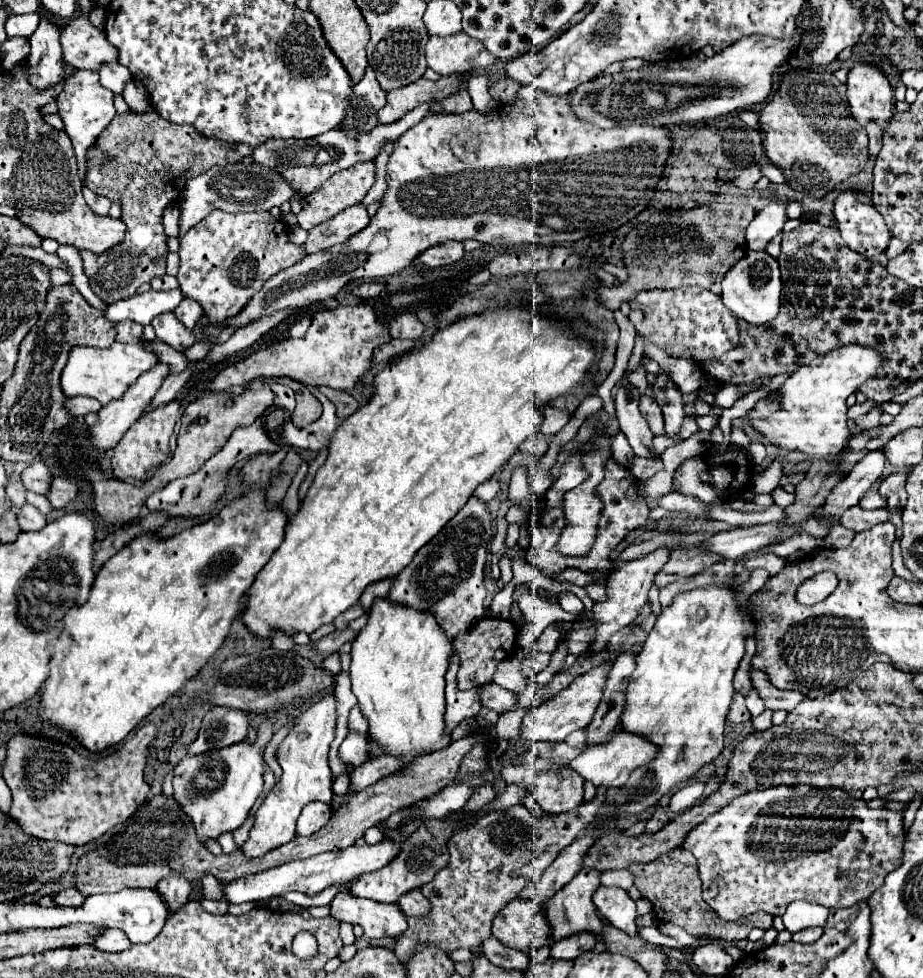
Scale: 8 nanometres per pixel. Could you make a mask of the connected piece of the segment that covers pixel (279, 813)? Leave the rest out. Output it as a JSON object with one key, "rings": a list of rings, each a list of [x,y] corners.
{"rings":[[[324,696],[318,704],[308,708],[296,718],[296,726],[284,738],[278,750],[278,762],[282,766],[282,778],[266,796],[256,814],[256,824],[250,830],[248,840],[242,844],[246,858],[258,858],[266,852],[290,842],[296,834],[296,820],[308,802],[332,800],[332,770],[328,766],[328,748],[336,730],[336,698]]]}

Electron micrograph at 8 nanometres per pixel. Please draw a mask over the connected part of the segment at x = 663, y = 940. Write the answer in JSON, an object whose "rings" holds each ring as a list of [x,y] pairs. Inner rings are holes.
{"rings":[[[656,926],[645,927],[641,929],[638,934],[645,940],[648,940],[648,942],[652,942],[656,945],[672,947],[684,954],[693,952],[691,948],[682,946],[673,938],[662,934]]]}

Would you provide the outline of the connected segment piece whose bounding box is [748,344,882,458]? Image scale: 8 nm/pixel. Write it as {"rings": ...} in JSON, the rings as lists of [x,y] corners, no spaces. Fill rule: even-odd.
{"rings":[[[856,344],[836,348],[826,356],[816,356],[808,366],[800,366],[778,390],[774,400],[758,400],[748,412],[750,426],[758,430],[766,442],[786,448],[800,450],[816,458],[836,458],[844,444],[850,440],[846,426],[846,398],[858,390],[868,378],[878,372],[882,356],[872,348]]]}

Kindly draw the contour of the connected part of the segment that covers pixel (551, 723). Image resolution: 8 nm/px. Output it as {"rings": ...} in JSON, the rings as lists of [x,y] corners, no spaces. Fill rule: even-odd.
{"rings":[[[606,662],[598,668],[592,668],[588,674],[584,676],[578,676],[568,688],[564,688],[560,694],[548,698],[546,702],[542,702],[540,706],[536,708],[530,708],[526,712],[526,716],[522,718],[522,724],[520,724],[520,736],[524,740],[530,740],[530,742],[542,742],[542,740],[550,740],[550,742],[558,742],[558,740],[566,740],[566,736],[574,730],[584,730],[598,704],[600,704],[600,698],[602,698],[602,688],[606,684],[606,676],[610,672],[612,664]]]}

